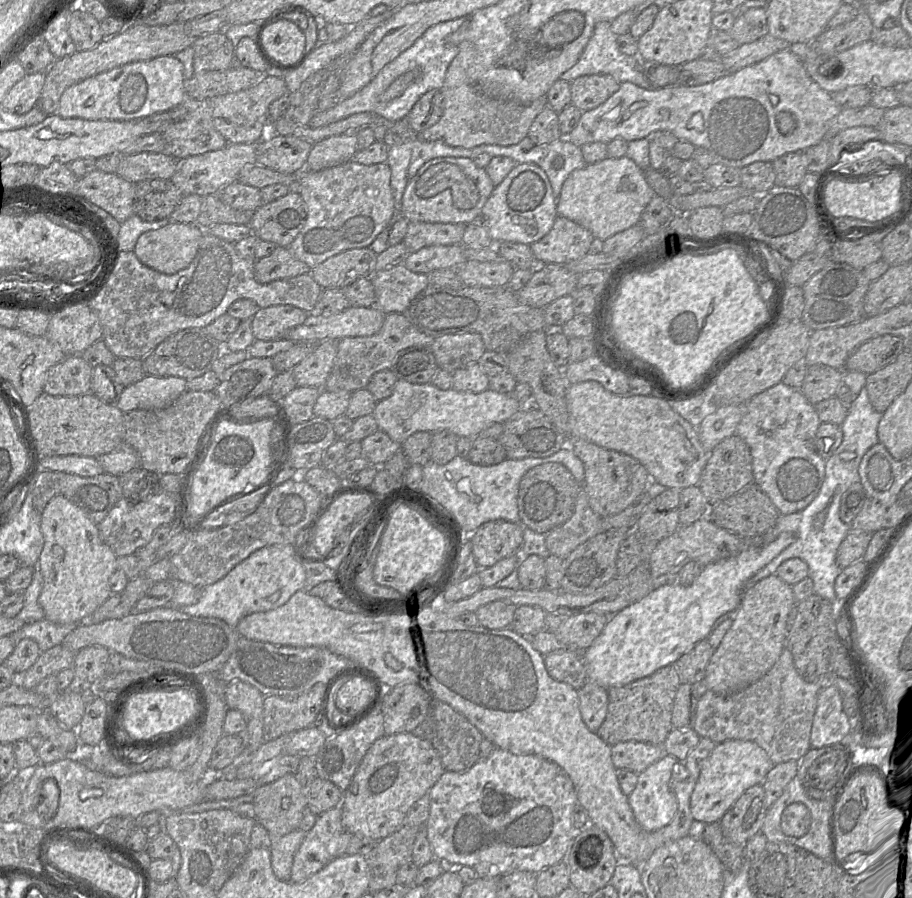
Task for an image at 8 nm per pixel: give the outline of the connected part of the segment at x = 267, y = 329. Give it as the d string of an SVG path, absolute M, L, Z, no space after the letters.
M275 305L260 308L252 317L252 332L255 340L276 340L286 337L292 328L302 324L307 314L291 305Z

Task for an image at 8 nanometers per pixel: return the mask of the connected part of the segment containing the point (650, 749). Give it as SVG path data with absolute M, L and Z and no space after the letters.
M621 742L611 746L611 759L617 770L641 773L667 755L662 745L645 742Z

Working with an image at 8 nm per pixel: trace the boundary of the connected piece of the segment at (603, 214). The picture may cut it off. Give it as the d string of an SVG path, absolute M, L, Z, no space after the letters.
M605 158L572 171L563 183L557 200L557 214L589 230L602 241L638 224L640 216L655 196L644 171L630 158Z

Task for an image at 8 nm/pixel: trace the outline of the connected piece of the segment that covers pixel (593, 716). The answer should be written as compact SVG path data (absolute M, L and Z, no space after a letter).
M587 681L578 690L579 709L582 720L587 728L597 733L607 715L608 709L608 690Z

